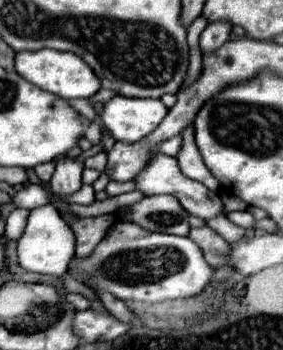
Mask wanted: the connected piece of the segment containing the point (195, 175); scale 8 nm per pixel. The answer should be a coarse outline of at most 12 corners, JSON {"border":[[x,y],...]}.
{"border":[[193,127],[181,131],[179,169],[191,179],[217,191],[219,183],[209,173],[195,145]]}

